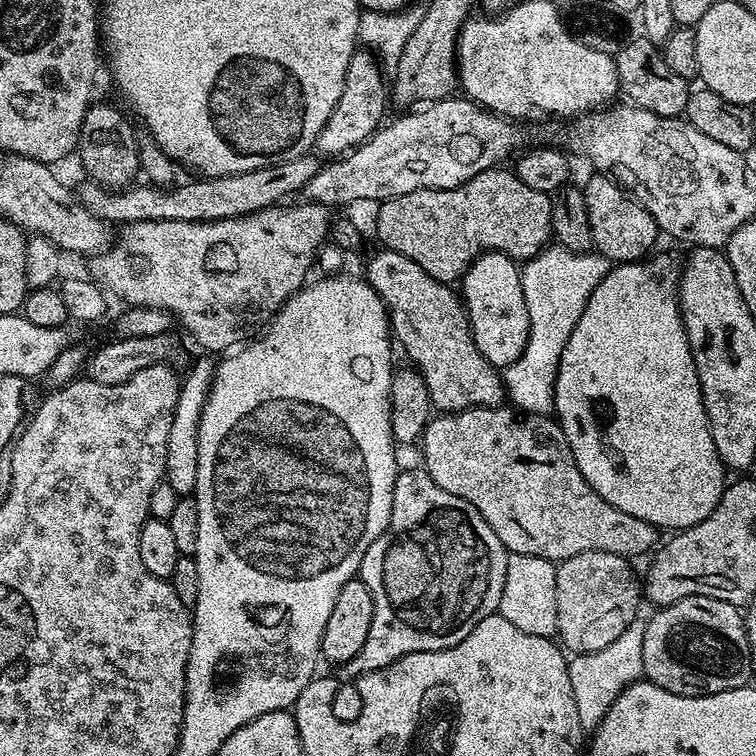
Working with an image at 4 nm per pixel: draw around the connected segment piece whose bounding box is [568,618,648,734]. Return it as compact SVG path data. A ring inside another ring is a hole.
M637 618L630 622L610 646L605 646L602 650L579 653L569 661L570 686L574 691L575 705L578 707L579 722L585 733L595 732L618 694L622 694L622 690L626 690L643 677L642 638L646 634L647 625L647 619Z

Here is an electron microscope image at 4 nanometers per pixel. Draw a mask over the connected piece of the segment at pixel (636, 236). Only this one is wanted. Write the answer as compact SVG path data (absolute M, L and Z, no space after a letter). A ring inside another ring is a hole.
M592 174L582 184L586 214L590 214L590 234L595 251L601 252L610 262L630 264L639 262L653 251L656 244L658 229L654 218L630 192L624 191L610 176ZM649 251L649 252L648 252Z

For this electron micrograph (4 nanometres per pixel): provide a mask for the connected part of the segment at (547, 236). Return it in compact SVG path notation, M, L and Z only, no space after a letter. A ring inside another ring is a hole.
M497 166L479 172L462 186L454 186L446 190L414 190L410 194L402 194L398 198L390 198L379 205L376 212L376 232L385 249L397 252L410 262L418 262L430 278L441 280L451 285L452 280L459 281L464 272L483 252L501 252L517 262L532 260L549 247L552 234L552 202L553 197L542 190L533 190L526 186L515 171L507 167Z

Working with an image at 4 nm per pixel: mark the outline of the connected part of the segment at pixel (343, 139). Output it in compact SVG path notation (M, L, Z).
M358 50L353 54L346 66L342 98L338 98L326 126L322 126L316 139L314 148L317 153L323 154L325 157L328 155L328 158L347 154L353 148L359 148L377 128L381 127L382 121L385 119L386 76L384 80L380 71L382 71L382 65L371 51Z

